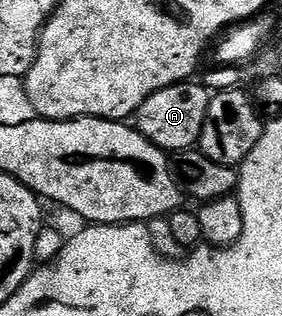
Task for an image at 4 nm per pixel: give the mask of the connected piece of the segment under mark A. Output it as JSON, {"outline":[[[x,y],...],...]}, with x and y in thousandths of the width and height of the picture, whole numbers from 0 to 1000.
{"outline":[[[681,250],[645,256],[631,269],[606,269],[532,301],[532,313],[518,313],[475,361],[479,405],[493,408],[496,424],[532,456],[582,475],[585,487],[656,484],[663,472],[706,462],[755,297],[734,266],[691,269],[688,259]]]}

